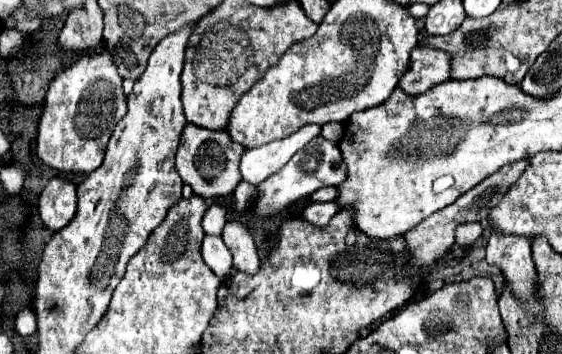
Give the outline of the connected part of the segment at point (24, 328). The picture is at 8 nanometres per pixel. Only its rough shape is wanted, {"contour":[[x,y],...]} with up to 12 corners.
{"contour":[[30,308],[16,314],[16,332],[30,336],[36,332],[36,316]]}

